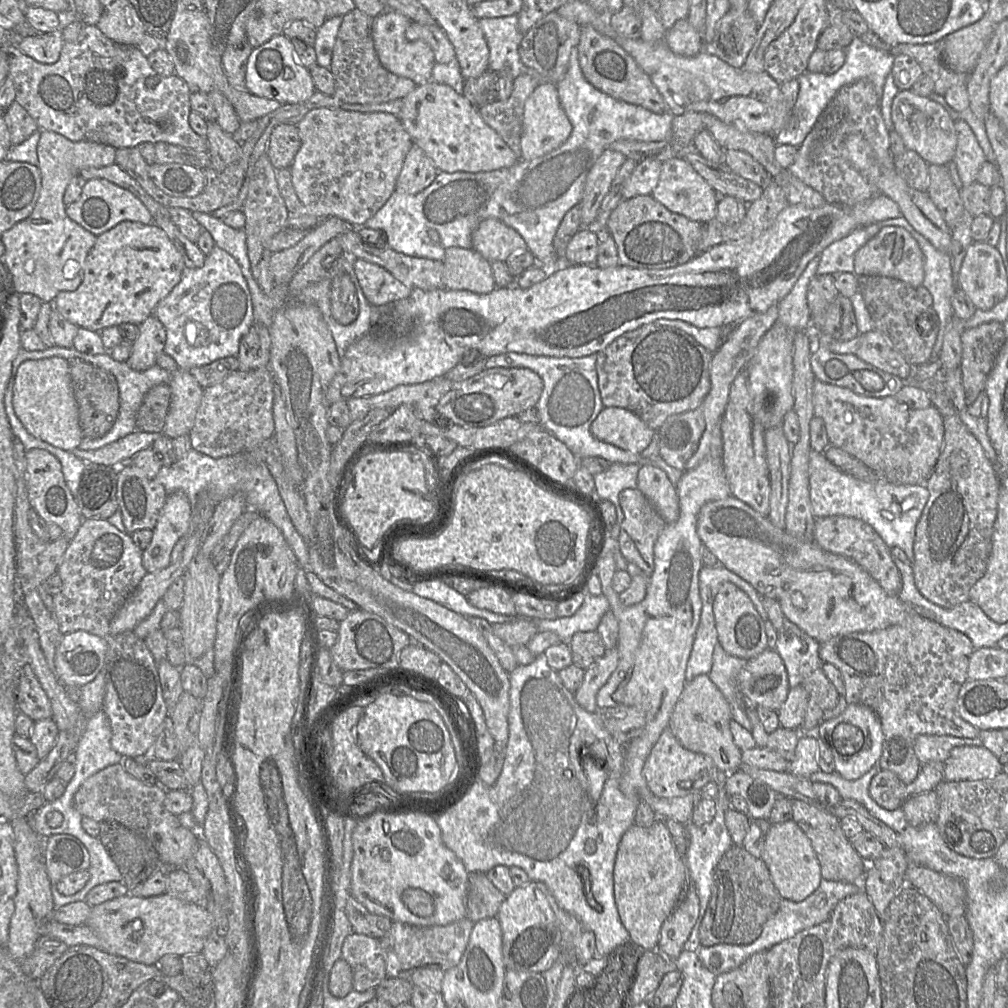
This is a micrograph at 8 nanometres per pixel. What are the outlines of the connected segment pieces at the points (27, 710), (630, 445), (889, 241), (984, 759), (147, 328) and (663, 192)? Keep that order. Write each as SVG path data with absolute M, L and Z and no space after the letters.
M25 663L20 670L16 703L18 712L26 714L33 721L53 716L50 701L29 663Z
M604 407L590 426L598 440L633 454L650 444L655 431L633 412L621 407Z
M886 226L856 252L854 274L894 278L917 288L922 285L924 279L923 253L917 241L907 230L897 226Z
M958 746L944 762L945 781L993 778L1003 770L998 758L984 746Z
M151 314L146 320L138 325L139 334L132 343L132 351L127 359L127 365L135 371L144 371L156 364L157 357L163 352L166 332L159 319Z
M673 157L662 162L659 181L651 196L671 212L707 223L715 218L720 195L683 157Z

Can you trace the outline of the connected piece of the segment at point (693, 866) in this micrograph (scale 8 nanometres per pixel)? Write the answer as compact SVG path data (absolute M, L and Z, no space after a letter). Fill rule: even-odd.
M723 775L720 776L721 778L718 778L718 794L715 798L716 813L713 820L702 826L696 826L692 821L685 825L689 838L689 845L686 853L686 866L689 871L689 880L695 886L699 898L699 925L701 925L703 921L703 917L710 900L713 870L721 856L734 844L725 825L724 818L725 811L731 807L730 796L726 792Z

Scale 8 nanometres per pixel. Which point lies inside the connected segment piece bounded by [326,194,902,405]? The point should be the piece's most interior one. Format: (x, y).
(577, 311)

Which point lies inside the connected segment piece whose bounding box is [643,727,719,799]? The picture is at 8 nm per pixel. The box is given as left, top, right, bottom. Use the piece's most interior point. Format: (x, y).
(670, 770)

